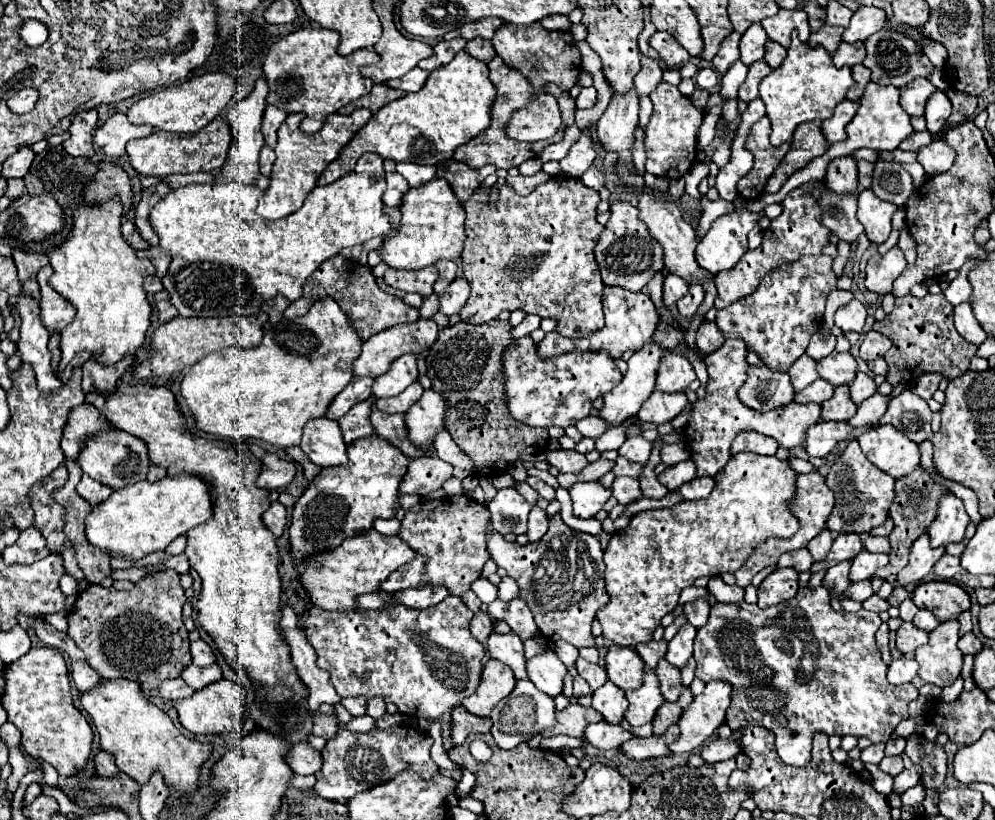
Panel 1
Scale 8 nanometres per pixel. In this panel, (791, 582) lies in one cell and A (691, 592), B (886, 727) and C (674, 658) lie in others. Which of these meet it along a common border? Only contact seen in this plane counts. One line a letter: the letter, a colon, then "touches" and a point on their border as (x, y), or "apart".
A: apart
B: touches (777, 602)
C: apart

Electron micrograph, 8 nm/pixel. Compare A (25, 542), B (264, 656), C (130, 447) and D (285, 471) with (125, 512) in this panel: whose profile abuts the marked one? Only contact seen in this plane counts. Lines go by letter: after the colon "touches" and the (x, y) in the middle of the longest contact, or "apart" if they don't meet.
A: apart
B: touches (210, 495)
C: touches (129, 483)
D: apart

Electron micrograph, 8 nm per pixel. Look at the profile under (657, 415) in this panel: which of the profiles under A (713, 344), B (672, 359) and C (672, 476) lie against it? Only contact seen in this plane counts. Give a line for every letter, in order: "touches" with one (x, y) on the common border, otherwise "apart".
A: apart
B: touches (667, 392)
C: apart

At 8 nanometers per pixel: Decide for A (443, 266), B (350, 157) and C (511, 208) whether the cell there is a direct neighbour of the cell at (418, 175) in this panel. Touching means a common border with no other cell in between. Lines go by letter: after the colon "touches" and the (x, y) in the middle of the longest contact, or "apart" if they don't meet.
A: apart
B: touches (416, 163)
C: apart

